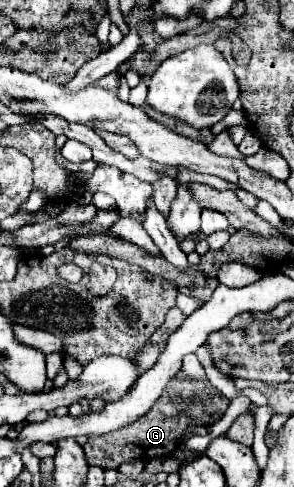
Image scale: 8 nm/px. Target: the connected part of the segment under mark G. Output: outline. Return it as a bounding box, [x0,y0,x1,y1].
[84,381,228,469]

